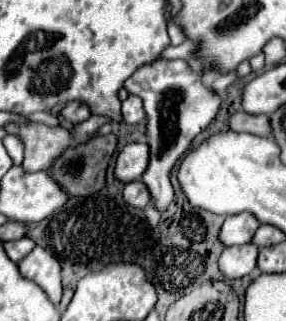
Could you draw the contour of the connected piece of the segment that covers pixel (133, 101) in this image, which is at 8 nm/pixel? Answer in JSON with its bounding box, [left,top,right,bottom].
[121,95,145,125]

